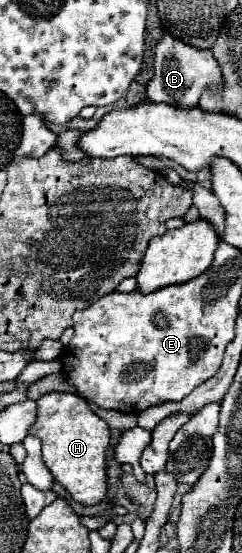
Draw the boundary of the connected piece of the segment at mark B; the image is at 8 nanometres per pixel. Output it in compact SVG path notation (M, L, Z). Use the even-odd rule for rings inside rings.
M164 34L154 54L154 78L146 86L146 96L150 102L166 102L176 108L194 108L204 90L222 90L222 70L212 56L212 50L200 50L186 46L184 42Z

